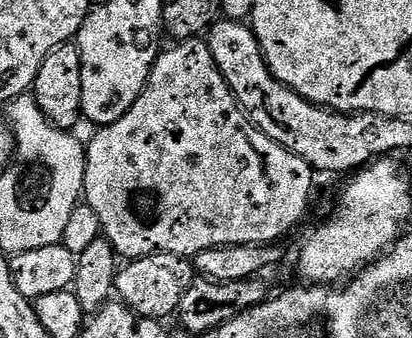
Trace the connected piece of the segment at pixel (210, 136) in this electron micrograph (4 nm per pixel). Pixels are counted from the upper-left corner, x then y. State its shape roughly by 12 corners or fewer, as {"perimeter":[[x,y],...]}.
{"perimeter":[[209,42],[86,147],[123,260],[274,245],[316,172]]}

